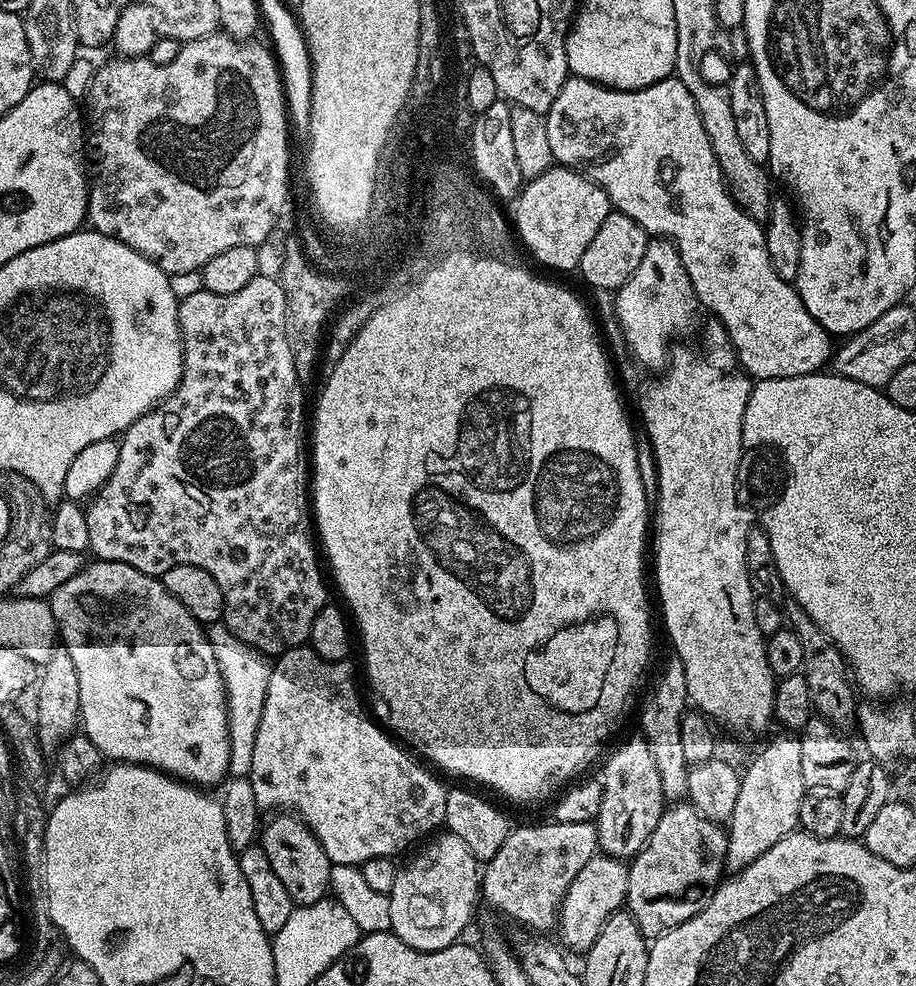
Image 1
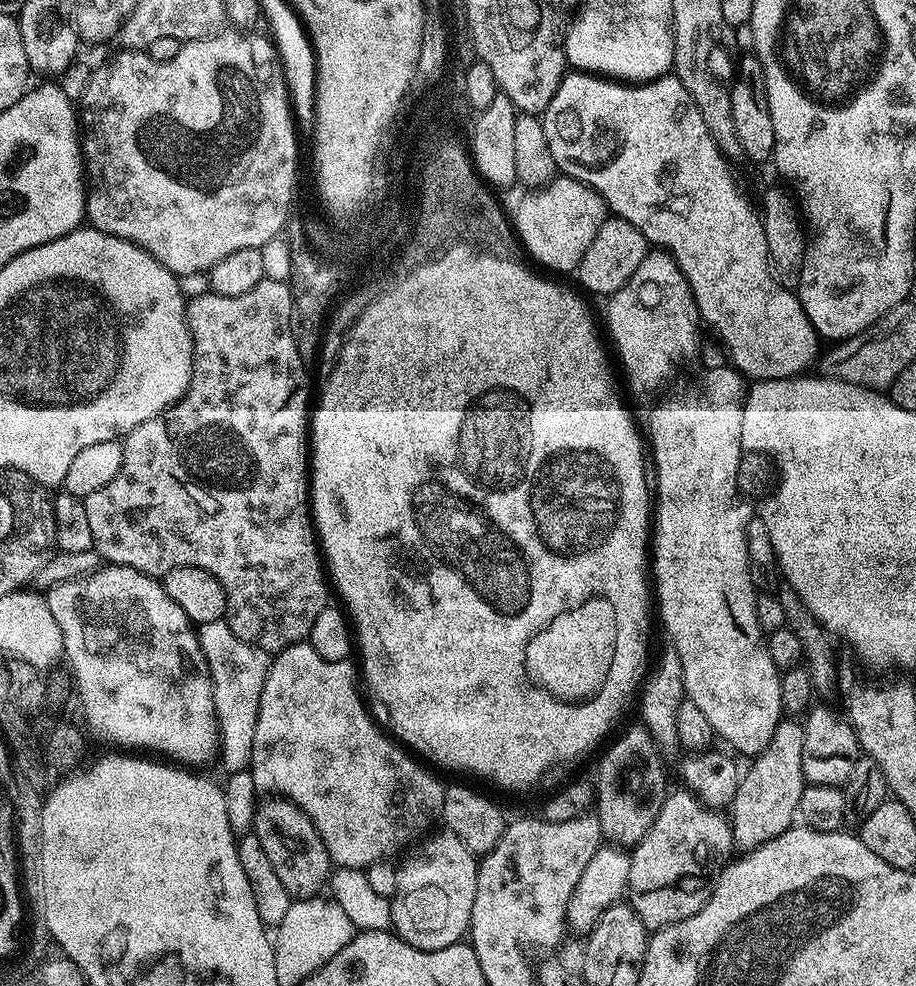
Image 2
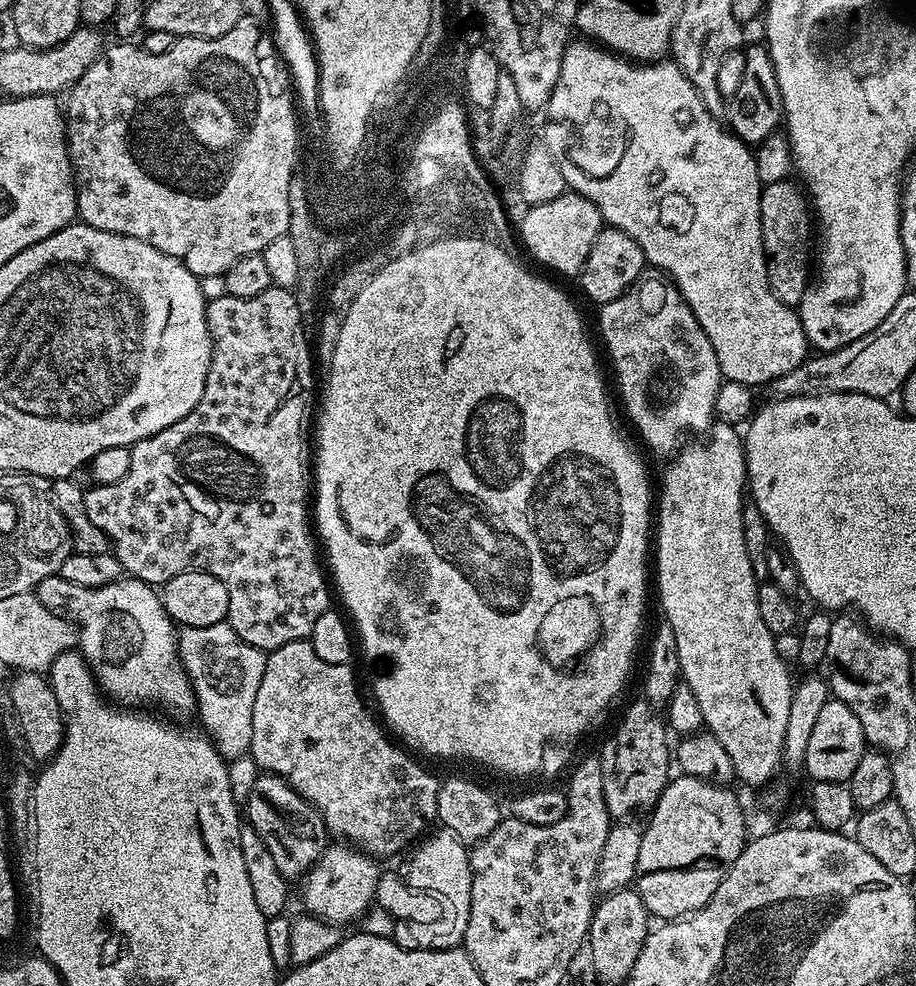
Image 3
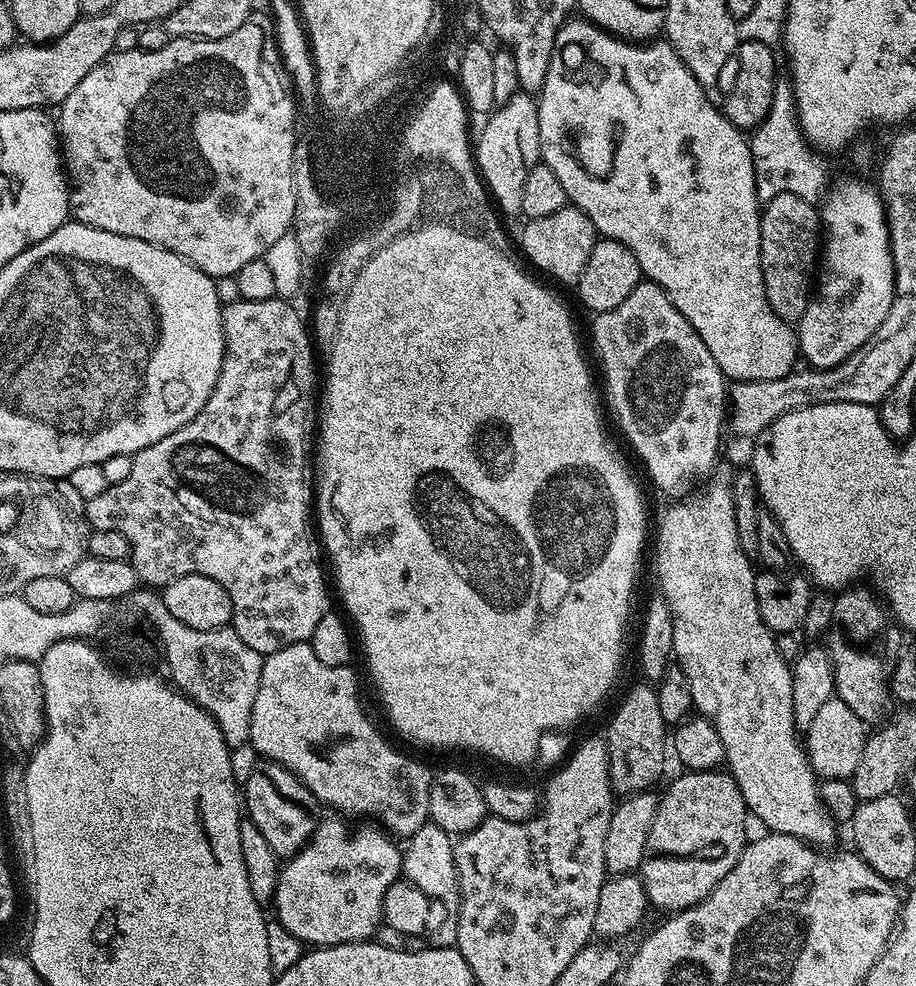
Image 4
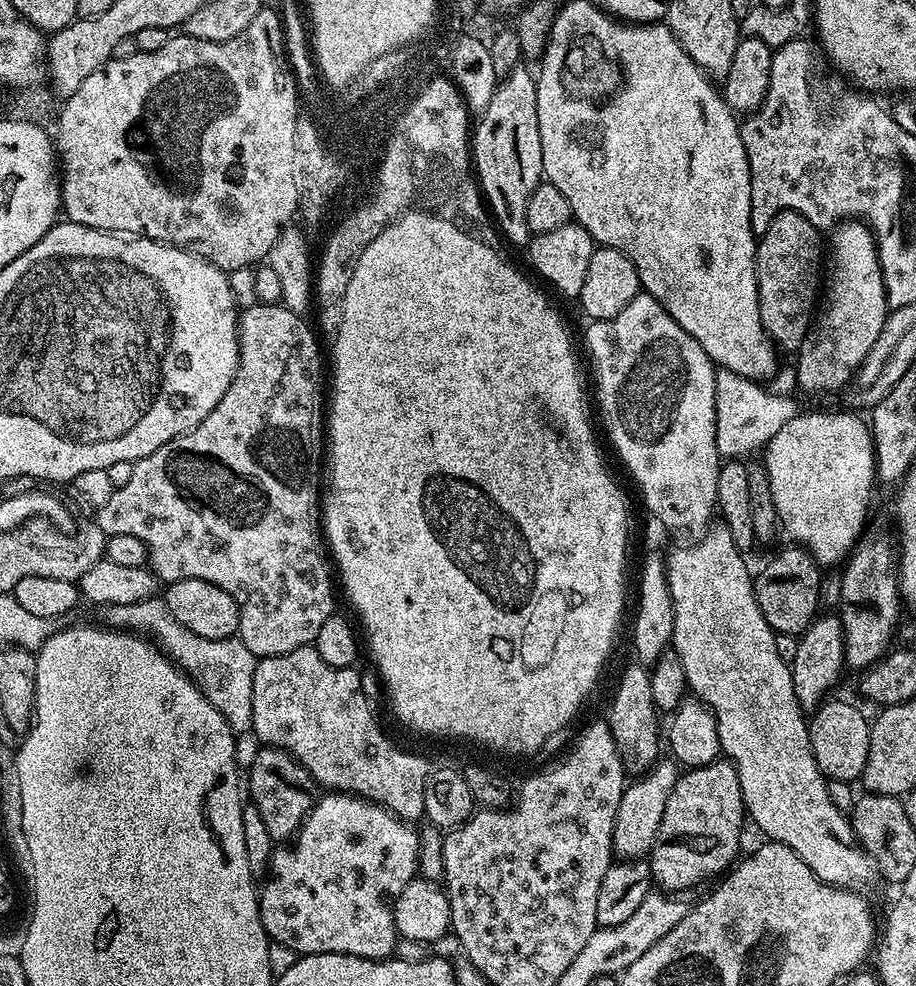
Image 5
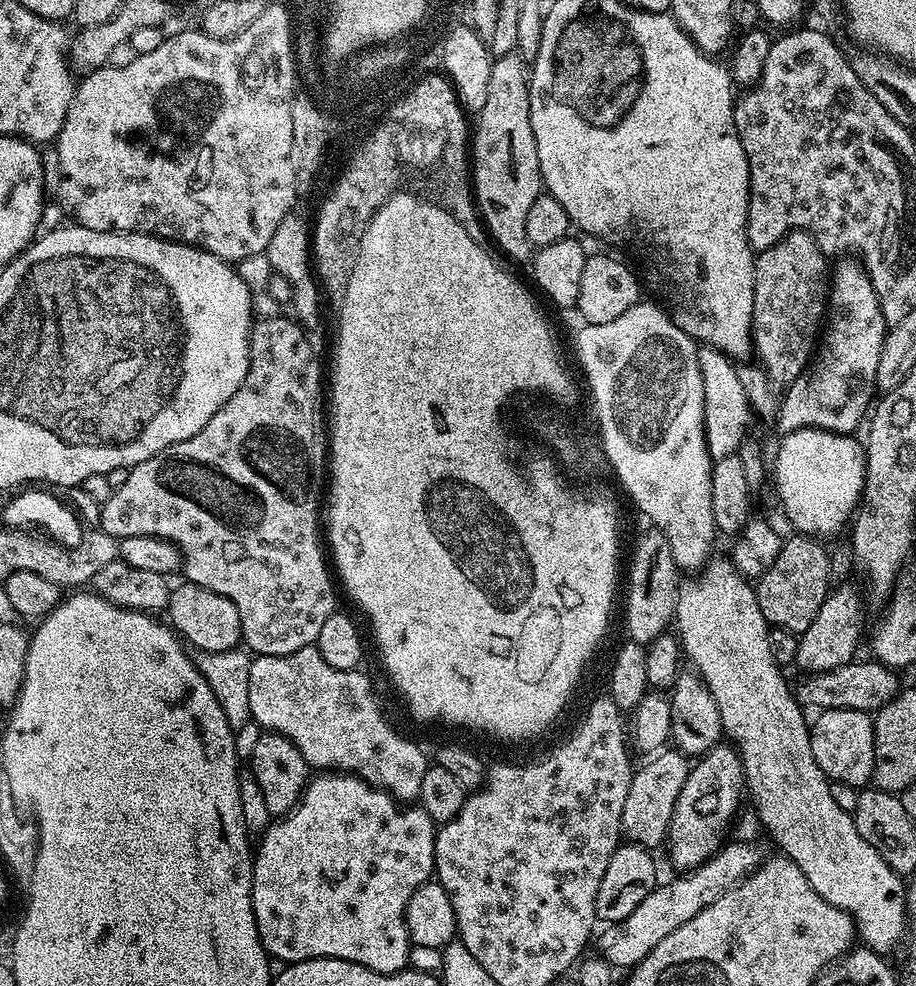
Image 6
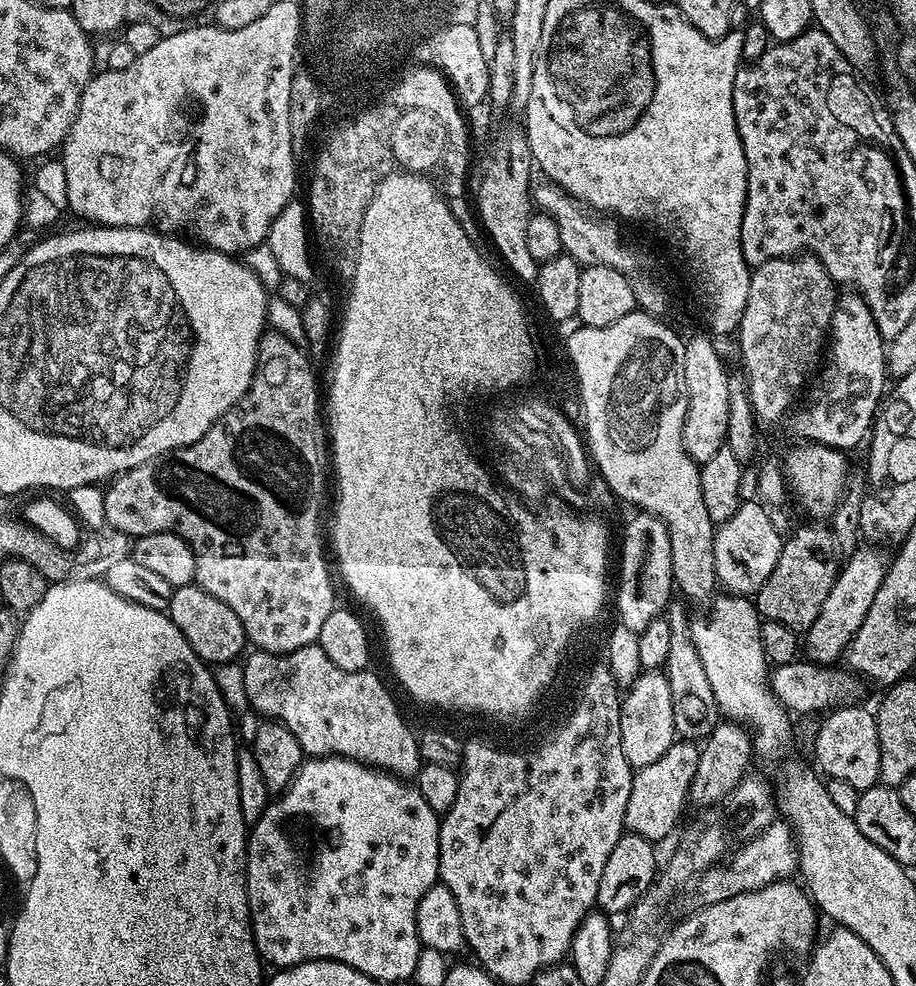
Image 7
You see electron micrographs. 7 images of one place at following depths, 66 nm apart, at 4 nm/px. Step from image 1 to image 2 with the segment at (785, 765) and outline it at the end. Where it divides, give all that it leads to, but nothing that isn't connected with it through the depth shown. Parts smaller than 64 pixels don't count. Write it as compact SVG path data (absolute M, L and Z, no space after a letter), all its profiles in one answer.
M781 718L766 750L751 763L752 769L741 775L738 794L730 805L732 838L737 849L757 848L759 844L770 842L787 828L793 827L800 810L802 790L806 786L802 766L803 732L804 725L799 719Z

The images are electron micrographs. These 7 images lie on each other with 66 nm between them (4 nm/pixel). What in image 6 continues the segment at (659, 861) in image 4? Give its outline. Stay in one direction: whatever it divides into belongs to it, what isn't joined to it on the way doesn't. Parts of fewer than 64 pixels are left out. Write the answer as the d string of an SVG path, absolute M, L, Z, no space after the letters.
M731 743L716 744L689 767L686 786L682 786L682 794L678 794L668 827L668 852L680 870L697 868L720 851L726 840L728 823L735 818L740 808L740 795L745 792L744 763Z

